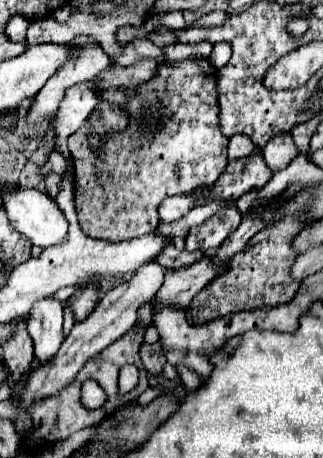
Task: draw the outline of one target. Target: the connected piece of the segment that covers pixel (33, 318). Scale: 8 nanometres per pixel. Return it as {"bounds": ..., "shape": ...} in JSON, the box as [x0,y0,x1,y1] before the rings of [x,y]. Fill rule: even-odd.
{"bounds":[28,298,64,364],"shape":[[[52,298],[36,302],[28,314],[28,334],[34,340],[36,358],[40,364],[48,364],[64,342],[62,304]]]}

